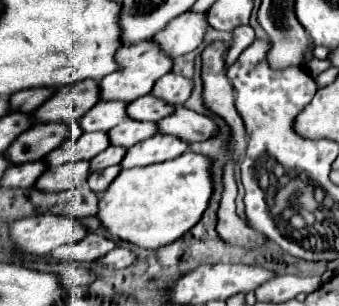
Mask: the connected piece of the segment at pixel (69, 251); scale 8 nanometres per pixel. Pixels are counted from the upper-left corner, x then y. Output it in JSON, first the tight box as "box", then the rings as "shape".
{"box":[50,234,116,264],"shape":[[[88,234],[82,242],[54,248],[54,250],[50,252],[50,258],[52,258],[54,262],[68,262],[68,260],[72,260],[72,262],[86,264],[86,262],[98,260],[100,256],[104,256],[104,254],[110,252],[112,248],[116,248],[116,244],[112,244],[110,238],[100,236],[100,234]]]}

